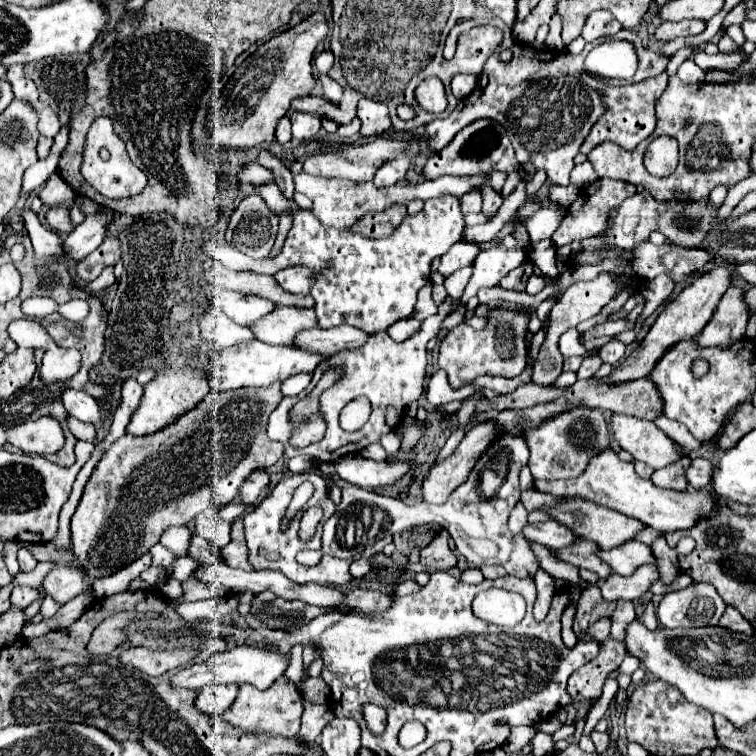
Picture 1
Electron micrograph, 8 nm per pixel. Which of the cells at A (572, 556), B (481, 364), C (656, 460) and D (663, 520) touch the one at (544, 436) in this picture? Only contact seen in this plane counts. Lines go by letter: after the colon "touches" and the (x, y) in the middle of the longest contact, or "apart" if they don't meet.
A: apart
B: apart
C: touches (608, 429)
D: touches (577, 475)

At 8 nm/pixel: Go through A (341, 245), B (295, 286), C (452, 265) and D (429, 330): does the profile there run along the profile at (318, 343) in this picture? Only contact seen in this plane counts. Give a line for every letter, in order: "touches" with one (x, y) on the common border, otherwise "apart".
A: touches (345, 324)
B: apart
C: apart
D: touches (349, 348)

